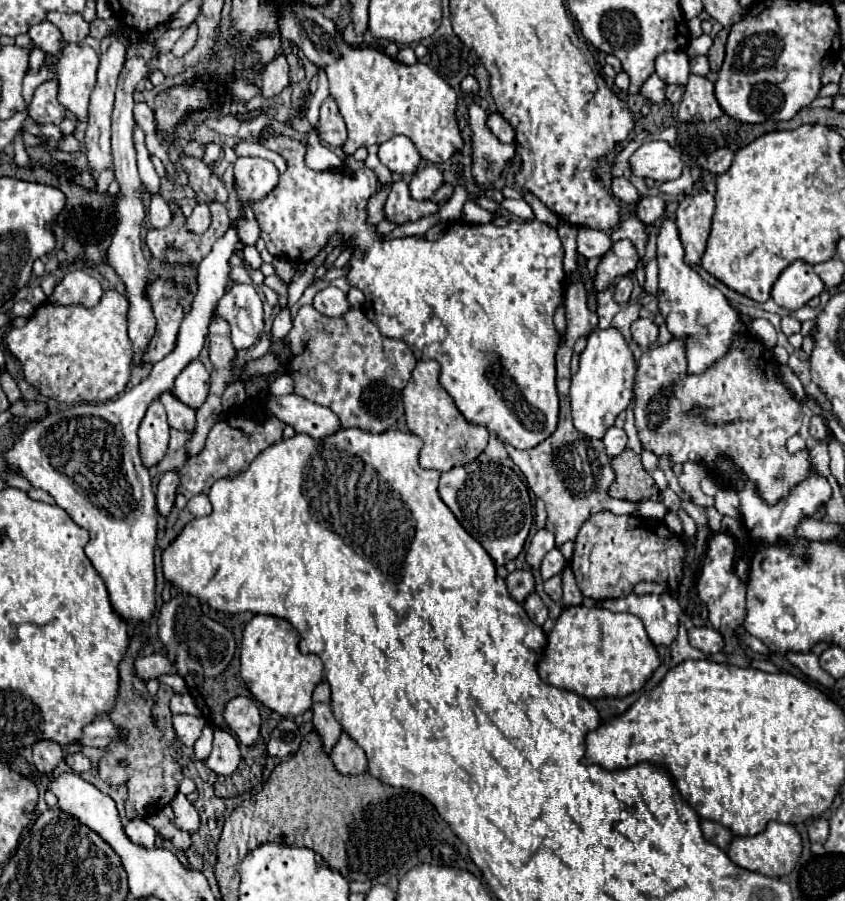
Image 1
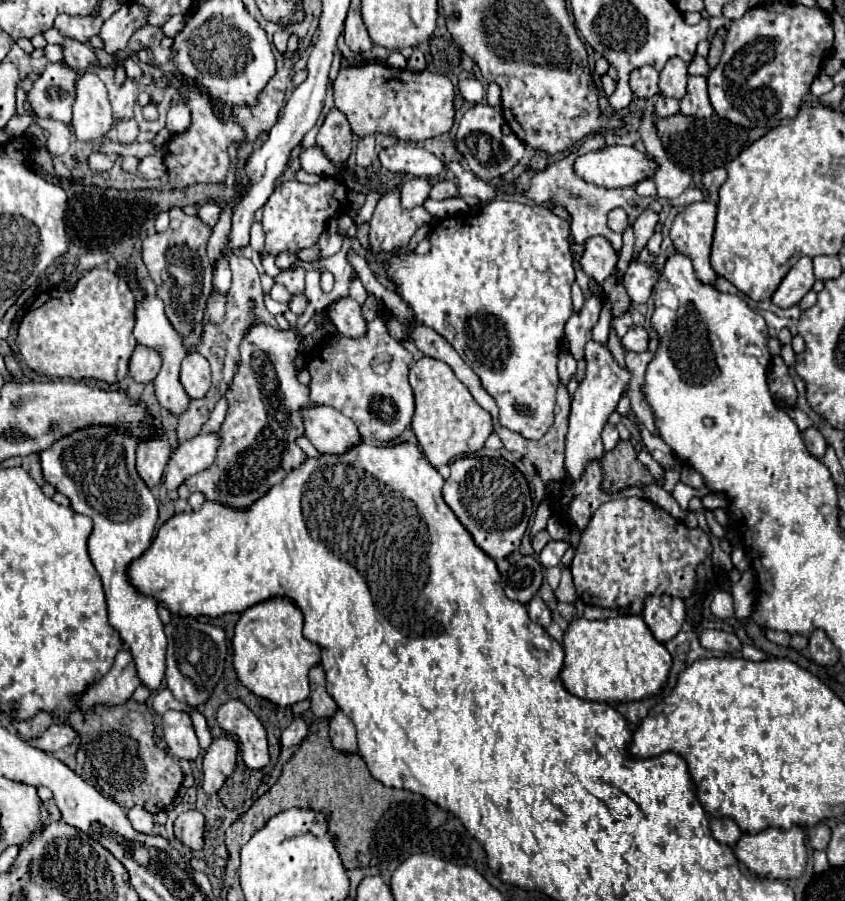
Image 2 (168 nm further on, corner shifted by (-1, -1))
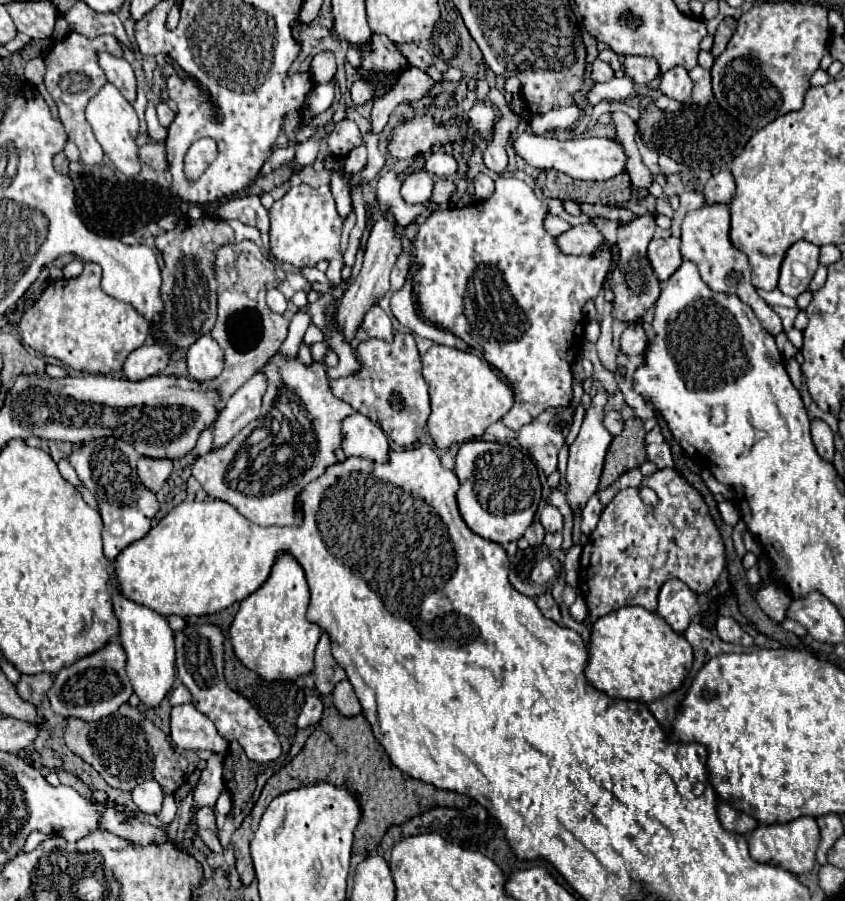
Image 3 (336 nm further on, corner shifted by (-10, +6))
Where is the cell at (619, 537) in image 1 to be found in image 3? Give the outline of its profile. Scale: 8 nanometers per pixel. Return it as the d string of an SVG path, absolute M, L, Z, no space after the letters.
M661 469L643 481L643 487L651 487L657 493L657 505L645 505L639 495L639 487L621 489L603 509L595 531L589 535L589 541L583 547L579 559L579 589L589 607L587 623L593 623L595 619L627 605L639 605L647 611L655 611L659 589L669 579L681 579L695 593L707 593L725 567L725 545L703 497L675 469Z

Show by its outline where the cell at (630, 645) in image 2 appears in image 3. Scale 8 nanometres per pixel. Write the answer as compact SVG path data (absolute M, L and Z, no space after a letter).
M621 607L605 617L599 617L591 625L589 661L585 667L585 677L597 691L607 693L609 697L631 699L631 701L639 701L639 703L657 701L657 699L665 697L667 693L675 691L683 683L691 665L693 665L693 649L683 639L683 635L673 633L673 629L669 629L669 625L663 617L659 617L657 613L651 613L643 607Z

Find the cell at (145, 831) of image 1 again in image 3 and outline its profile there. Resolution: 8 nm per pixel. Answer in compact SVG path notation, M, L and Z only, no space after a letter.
M145 781L133 791L133 803L145 815L157 815L161 811L163 791L157 781Z

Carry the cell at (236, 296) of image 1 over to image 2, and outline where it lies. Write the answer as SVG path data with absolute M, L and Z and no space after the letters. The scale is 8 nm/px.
M258 322L244 336L240 344L240 356L242 360L240 360L238 372L226 392L228 414L220 428L220 434L224 440L222 440L222 446L218 448L218 456L210 468L190 476L184 482L190 492L202 492L208 500L230 508L248 508L248 504L254 504L260 496L264 496L264 492L268 492L268 488L280 484L280 480L284 480L288 472L304 464L308 456L296 444L296 440L304 436L302 410L314 404L308 396L308 386L296 380L298 368L294 360L298 358L298 340L294 332L278 332L276 328L270 328Z

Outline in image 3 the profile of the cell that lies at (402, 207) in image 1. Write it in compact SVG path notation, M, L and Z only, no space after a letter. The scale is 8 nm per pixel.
M389 215L381 217L371 229L371 235L369 235L369 241L367 241L367 249L365 249L363 267L361 267L359 275L353 279L353 283L349 285L349 289L345 291L345 295L343 295L341 303L339 303L339 309L337 309L339 329L345 333L345 337L349 341L353 339L355 331L359 329L361 317L365 315L365 309L369 309L369 305L375 305L385 295L385 291L389 289L389 273L391 273L393 265L397 263L397 257L403 253L401 231L403 229Z

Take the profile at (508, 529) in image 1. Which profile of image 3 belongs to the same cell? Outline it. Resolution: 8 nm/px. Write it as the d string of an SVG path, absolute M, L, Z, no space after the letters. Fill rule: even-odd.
M469 441L459 447L455 459L455 475L459 477L457 503L461 517L469 529L483 539L499 545L519 541L525 529L533 523L541 499L541 483L531 457L511 445ZM513 487L513 501L511 501Z

